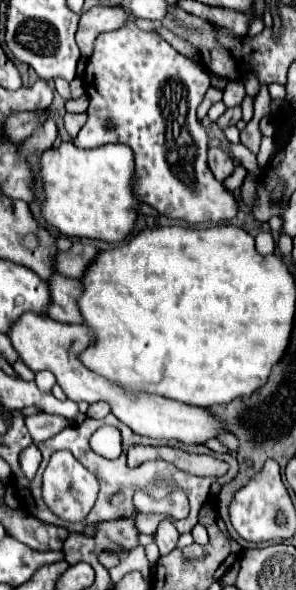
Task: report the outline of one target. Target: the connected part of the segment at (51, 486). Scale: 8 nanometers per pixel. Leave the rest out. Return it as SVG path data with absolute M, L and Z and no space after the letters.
M59 450L51 456L45 472L43 472L43 500L47 508L69 522L81 522L91 512L99 492L99 482L95 474L91 474L71 452Z

